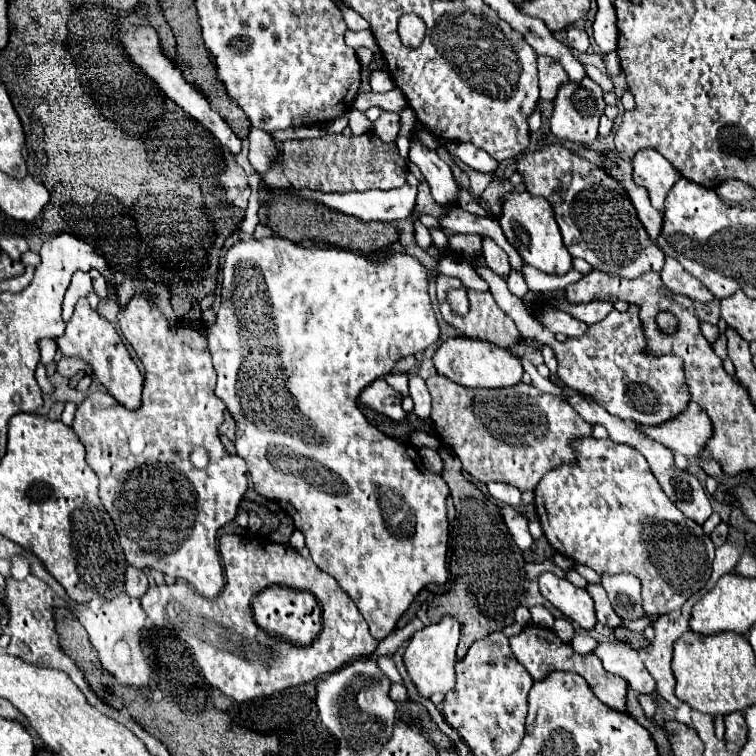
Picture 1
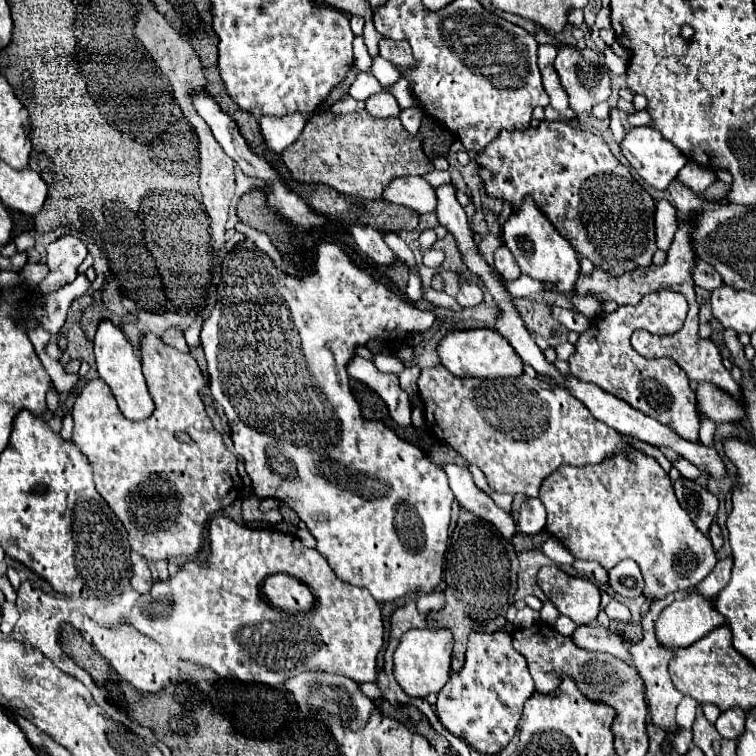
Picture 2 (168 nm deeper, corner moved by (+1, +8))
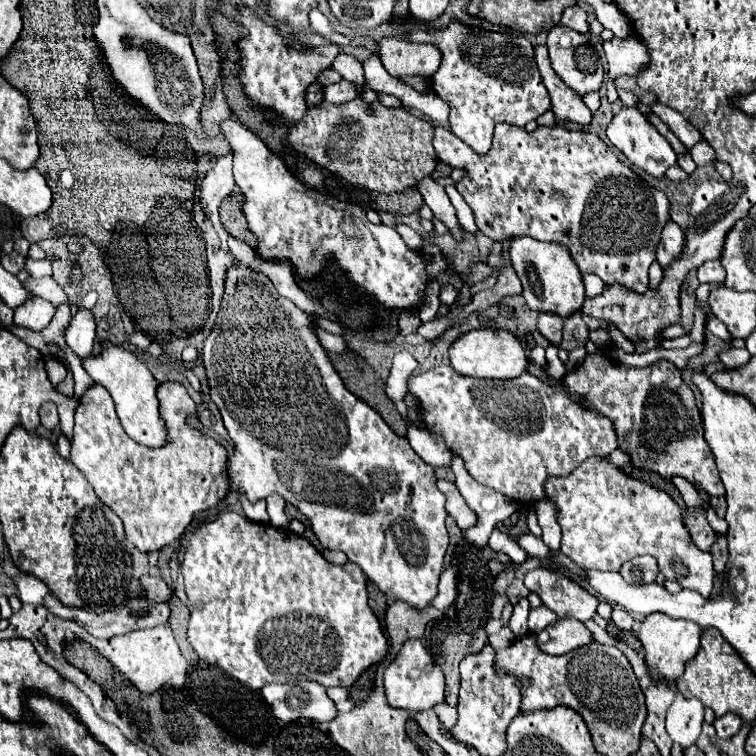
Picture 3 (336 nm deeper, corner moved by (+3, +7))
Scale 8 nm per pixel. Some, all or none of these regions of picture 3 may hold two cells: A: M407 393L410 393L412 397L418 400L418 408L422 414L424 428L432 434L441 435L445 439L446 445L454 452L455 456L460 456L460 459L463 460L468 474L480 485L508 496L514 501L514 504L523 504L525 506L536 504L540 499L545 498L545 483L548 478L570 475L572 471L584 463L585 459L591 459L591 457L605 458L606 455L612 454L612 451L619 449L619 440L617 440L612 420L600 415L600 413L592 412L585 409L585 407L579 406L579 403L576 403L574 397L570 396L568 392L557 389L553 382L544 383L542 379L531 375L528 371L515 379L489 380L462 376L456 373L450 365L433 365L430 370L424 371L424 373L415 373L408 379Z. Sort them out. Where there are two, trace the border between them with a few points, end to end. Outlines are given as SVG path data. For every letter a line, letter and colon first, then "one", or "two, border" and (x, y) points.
A: one

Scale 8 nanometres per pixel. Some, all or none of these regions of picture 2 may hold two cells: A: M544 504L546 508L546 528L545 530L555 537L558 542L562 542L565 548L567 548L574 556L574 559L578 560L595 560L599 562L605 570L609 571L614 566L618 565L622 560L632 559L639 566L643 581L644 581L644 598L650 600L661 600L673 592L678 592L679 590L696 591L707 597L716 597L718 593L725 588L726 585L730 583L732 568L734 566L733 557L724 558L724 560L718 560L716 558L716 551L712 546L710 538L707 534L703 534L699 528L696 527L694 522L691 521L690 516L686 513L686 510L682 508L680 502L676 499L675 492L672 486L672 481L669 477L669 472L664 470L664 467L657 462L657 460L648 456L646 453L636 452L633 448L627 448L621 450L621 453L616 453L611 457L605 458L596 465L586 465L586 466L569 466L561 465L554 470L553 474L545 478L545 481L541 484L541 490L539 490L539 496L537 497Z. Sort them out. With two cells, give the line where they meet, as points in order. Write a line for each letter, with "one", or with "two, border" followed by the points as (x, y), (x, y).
A: two, border (719, 560), (707, 576), (691, 589)

